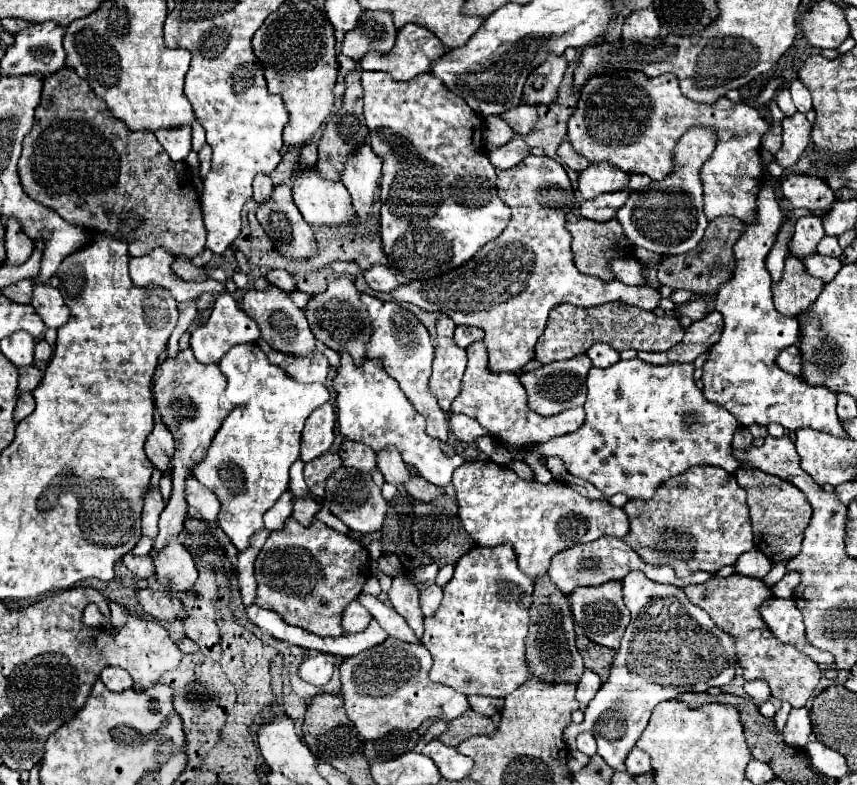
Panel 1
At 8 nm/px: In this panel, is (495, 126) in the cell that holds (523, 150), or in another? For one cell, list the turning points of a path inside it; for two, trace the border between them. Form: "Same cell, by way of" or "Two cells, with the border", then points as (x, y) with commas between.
Two cells, with the border (488, 150), (500, 146), (505, 146), (506, 144), (508, 144), (508, 142), (512, 141), (512, 138), (515, 136), (515, 134)

